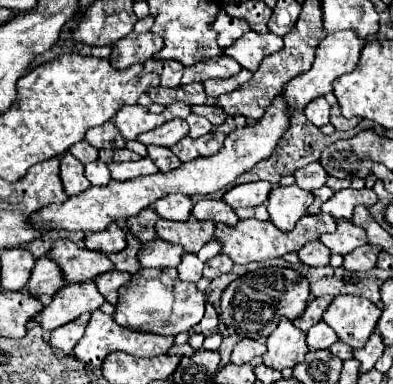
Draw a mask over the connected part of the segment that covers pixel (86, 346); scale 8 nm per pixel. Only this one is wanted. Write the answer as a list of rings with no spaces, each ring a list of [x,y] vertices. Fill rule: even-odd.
[[[99,309],[91,313],[91,321],[85,329],[85,335],[81,337],[81,341],[75,345],[73,355],[79,361],[85,361],[91,367],[101,367],[103,359],[113,353],[113,351],[123,351],[123,353],[131,353],[135,357],[155,357],[155,355],[163,355],[167,353],[167,349],[173,345],[173,337],[165,337],[165,335],[153,335],[153,333],[137,333],[131,331],[127,327],[121,327],[113,321],[113,317],[101,313]]]

